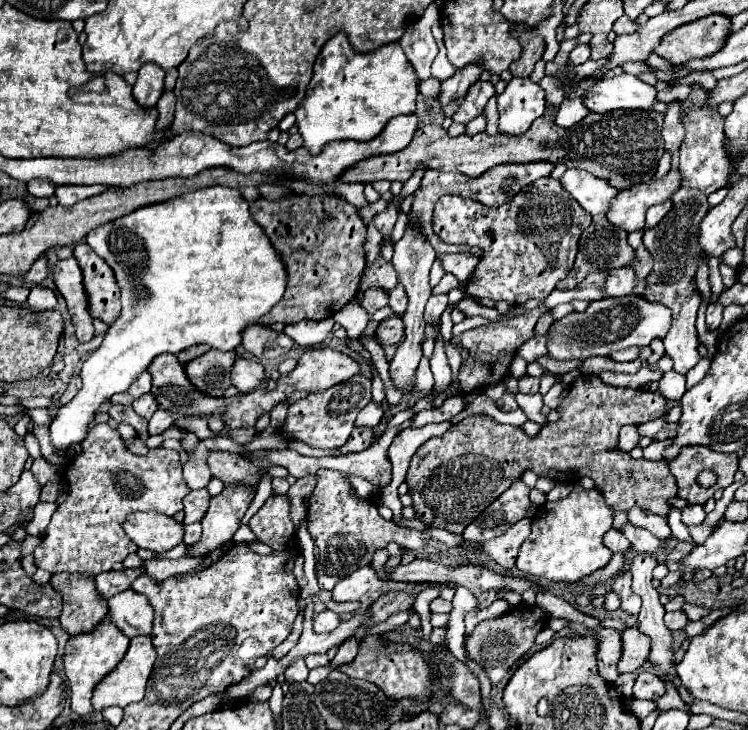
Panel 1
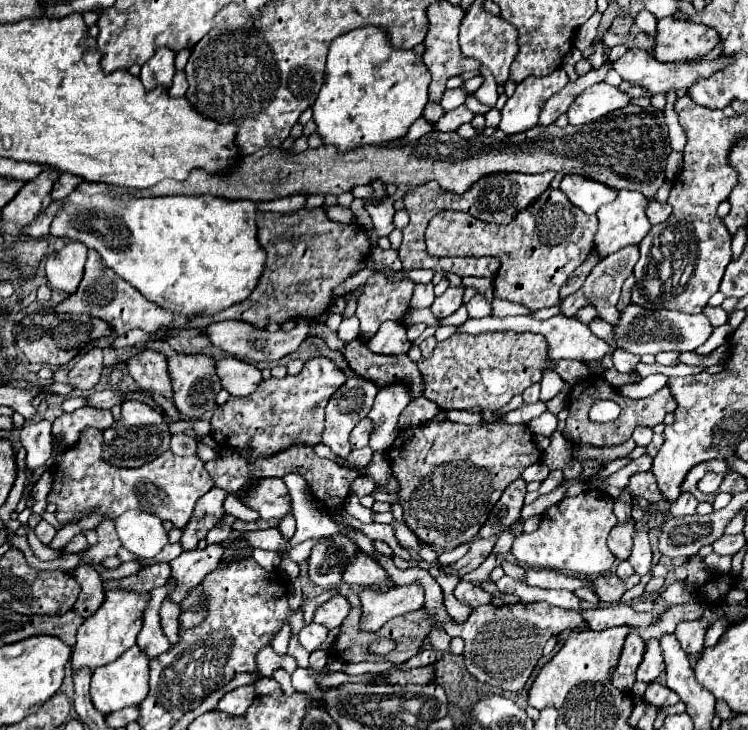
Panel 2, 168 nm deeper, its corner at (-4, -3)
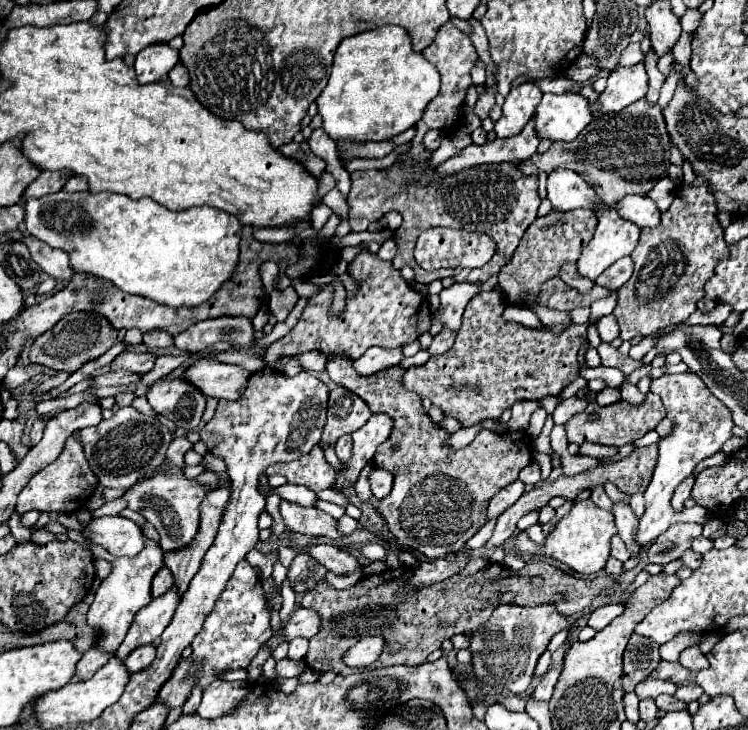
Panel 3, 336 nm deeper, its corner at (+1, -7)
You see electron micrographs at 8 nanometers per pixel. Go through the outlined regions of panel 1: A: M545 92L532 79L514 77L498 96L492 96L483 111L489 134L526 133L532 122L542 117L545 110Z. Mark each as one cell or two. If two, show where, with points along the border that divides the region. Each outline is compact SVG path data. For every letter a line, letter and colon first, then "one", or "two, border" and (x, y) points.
A: two, border (497, 96), (496, 111), (498, 116), (497, 128), (499, 131)

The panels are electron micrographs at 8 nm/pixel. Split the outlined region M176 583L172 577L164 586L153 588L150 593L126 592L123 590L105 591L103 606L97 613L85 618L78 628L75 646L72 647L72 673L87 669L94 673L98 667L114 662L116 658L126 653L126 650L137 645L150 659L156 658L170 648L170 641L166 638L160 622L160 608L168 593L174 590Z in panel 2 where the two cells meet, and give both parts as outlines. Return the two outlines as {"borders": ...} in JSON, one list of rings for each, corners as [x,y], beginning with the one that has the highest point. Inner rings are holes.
{"borders":[[[[172,577],[164,586],[153,588],[147,599],[146,607],[143,610],[143,626],[137,636],[136,645],[142,652],[145,652],[150,659],[156,658],[170,648],[170,641],[166,638],[160,622],[160,608],[162,601],[168,597],[168,593],[174,590],[176,583]]],[[[123,590],[105,591],[103,606],[97,613],[85,618],[78,628],[75,646],[72,647],[72,673],[87,669],[94,673],[98,667],[114,662],[116,658],[126,653],[126,650],[136,645],[138,633],[143,626],[143,610],[146,607],[149,593],[126,592]]]]}

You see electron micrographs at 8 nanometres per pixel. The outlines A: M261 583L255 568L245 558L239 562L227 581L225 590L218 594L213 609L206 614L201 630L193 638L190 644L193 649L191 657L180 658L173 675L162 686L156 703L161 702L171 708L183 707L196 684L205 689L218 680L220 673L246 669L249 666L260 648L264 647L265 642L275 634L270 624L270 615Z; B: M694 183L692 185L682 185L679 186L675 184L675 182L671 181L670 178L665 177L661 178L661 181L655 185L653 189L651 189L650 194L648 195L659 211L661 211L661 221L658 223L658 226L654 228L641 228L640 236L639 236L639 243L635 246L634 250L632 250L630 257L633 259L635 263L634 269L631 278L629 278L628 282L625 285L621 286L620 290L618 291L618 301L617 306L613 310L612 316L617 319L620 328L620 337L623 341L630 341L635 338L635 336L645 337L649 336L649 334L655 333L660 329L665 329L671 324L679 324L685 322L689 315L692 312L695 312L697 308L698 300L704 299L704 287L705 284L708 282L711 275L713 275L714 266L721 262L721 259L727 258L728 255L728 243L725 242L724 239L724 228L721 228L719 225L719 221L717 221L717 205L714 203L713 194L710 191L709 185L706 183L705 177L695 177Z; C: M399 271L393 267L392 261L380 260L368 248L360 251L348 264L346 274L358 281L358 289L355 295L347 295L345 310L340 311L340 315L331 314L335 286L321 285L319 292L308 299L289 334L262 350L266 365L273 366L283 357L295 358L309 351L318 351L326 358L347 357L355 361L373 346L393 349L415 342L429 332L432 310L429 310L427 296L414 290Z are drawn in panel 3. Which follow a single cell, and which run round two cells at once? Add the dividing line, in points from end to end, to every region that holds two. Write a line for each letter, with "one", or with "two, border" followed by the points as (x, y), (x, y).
A: one
B: two, border (679, 186), (670, 205), (662, 213)
C: one

